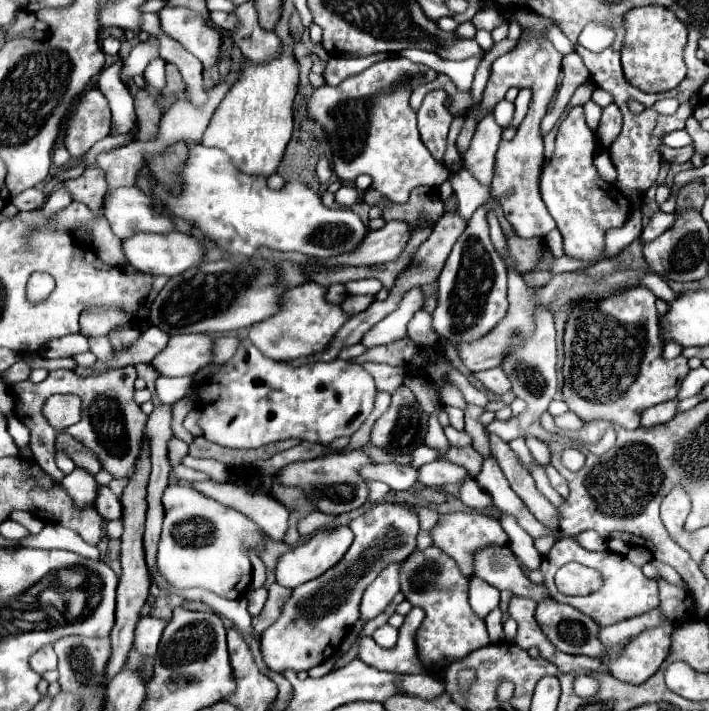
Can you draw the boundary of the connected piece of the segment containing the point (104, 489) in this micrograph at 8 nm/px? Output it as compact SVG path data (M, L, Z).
M98 485L94 507L96 507L98 513L100 513L102 517L106 517L106 519L120 519L120 517L122 517L122 503L120 503L120 499L110 491L108 485Z

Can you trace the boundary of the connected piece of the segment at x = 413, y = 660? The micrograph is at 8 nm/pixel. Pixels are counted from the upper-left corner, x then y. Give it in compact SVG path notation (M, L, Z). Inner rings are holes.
M412 609L406 615L404 625L400 627L400 637L396 647L382 649L376 645L374 639L360 639L358 647L358 659L372 665L381 671L388 671L400 674L427 674L430 668L418 657L416 651L416 631L420 629L424 619L422 609Z

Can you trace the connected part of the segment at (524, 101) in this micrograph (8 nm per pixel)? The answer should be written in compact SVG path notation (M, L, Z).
M520 89L518 97L516 97L516 101L514 101L516 111L514 111L514 117L512 117L512 121L510 121L510 125L508 125L508 127L514 127L514 129L518 129L518 127L520 127L522 119L526 117L526 111L528 111L530 99L532 99L532 91L530 91L530 89Z

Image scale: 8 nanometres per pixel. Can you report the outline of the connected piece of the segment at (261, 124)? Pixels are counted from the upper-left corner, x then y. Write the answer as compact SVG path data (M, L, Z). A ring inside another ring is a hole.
M282 49L274 61L260 65L246 61L240 73L240 81L232 85L218 113L214 113L202 145L226 151L240 173L270 177L278 171L292 137L292 101L298 85L298 61L288 49Z

